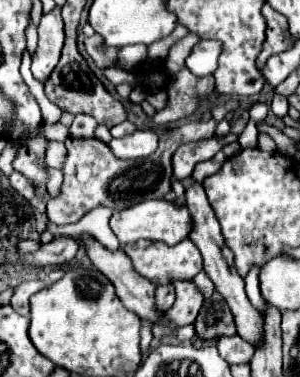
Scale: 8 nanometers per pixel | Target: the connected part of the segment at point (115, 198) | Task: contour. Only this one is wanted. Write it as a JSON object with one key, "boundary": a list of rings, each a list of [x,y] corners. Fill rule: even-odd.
{"boundary":[[[189,122],[175,130],[167,130],[159,136],[159,148],[155,154],[139,160],[119,160],[111,154],[111,148],[97,138],[67,138],[67,158],[63,162],[63,184],[59,196],[47,202],[47,218],[57,224],[75,224],[89,210],[107,206],[123,210],[151,198],[165,198],[171,190],[171,154],[183,142],[195,142],[215,136],[215,122]]]}

